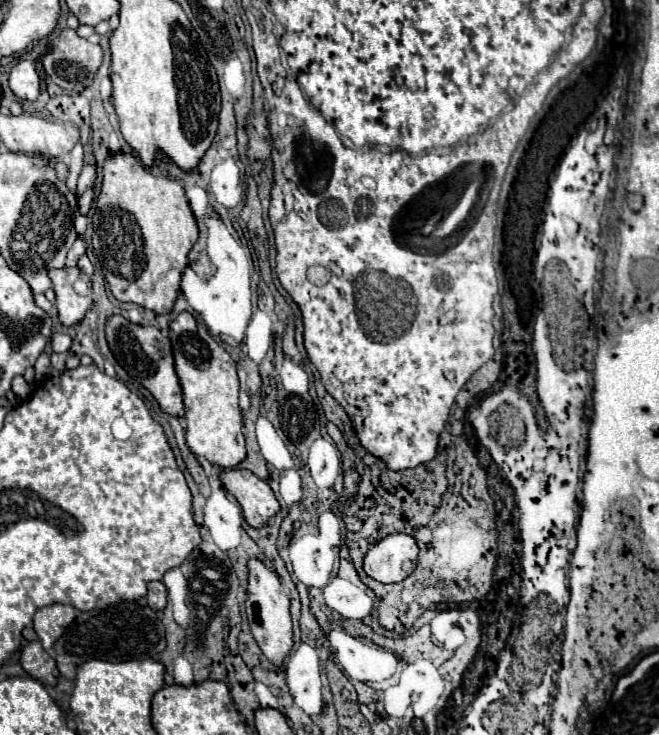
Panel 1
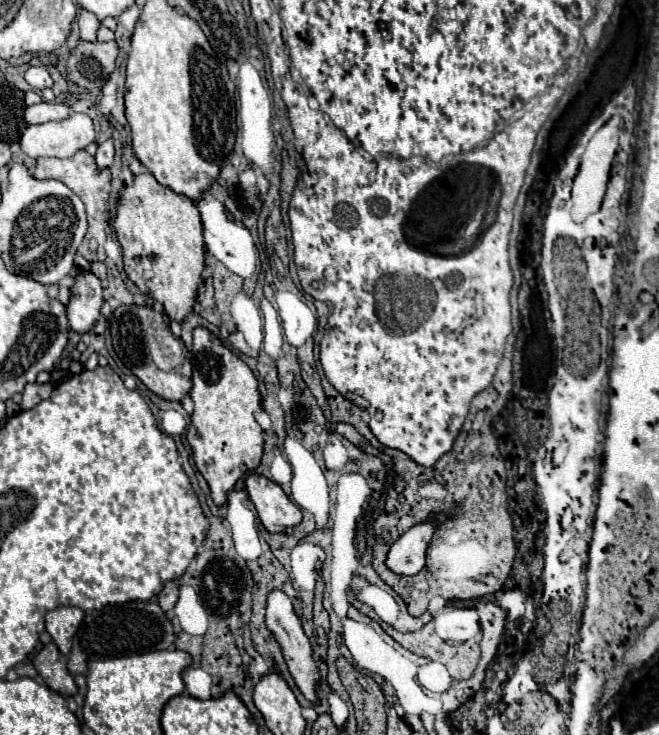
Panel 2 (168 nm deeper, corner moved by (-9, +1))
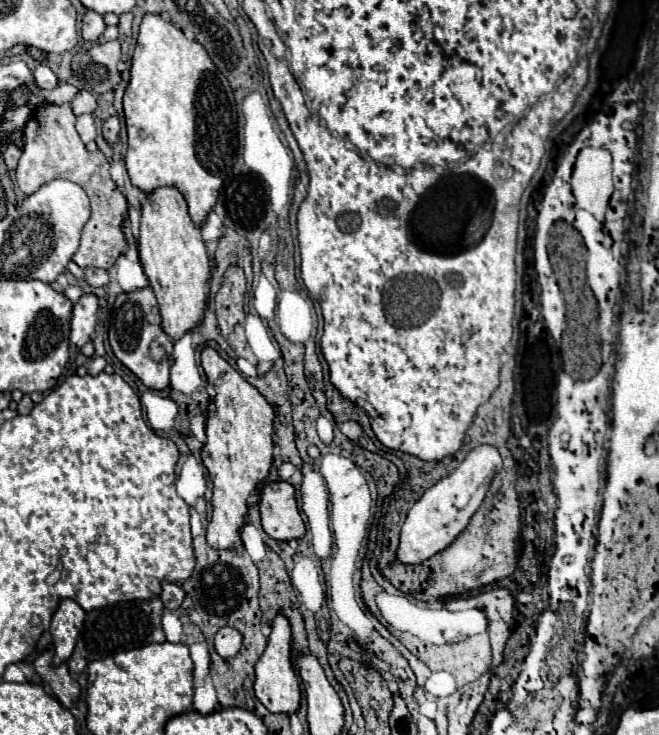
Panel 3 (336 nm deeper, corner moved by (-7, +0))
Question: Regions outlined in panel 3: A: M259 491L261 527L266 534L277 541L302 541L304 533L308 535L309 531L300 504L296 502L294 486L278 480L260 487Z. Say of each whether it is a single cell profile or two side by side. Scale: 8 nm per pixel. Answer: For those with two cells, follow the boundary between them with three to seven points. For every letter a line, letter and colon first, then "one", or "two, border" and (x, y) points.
A: one

